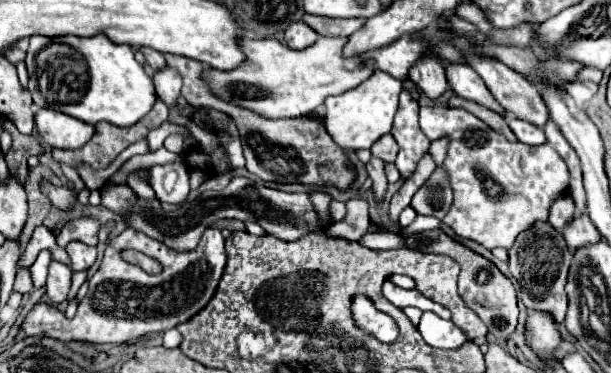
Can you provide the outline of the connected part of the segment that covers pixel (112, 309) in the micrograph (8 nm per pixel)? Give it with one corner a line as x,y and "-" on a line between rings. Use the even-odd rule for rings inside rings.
128,224
120,236
110,240
98,272
90,278
90,290
82,298
72,320
54,304
40,300
24,318
20,330
26,336
52,336
62,342
84,340
96,344
122,344
146,334
158,334
186,322
208,304
222,278
224,266
224,236
217,228
207,228
194,250
176,252
-
128,248
140,250
158,260
163,267
162,274
150,276
140,270
140,266
126,262
120,254

